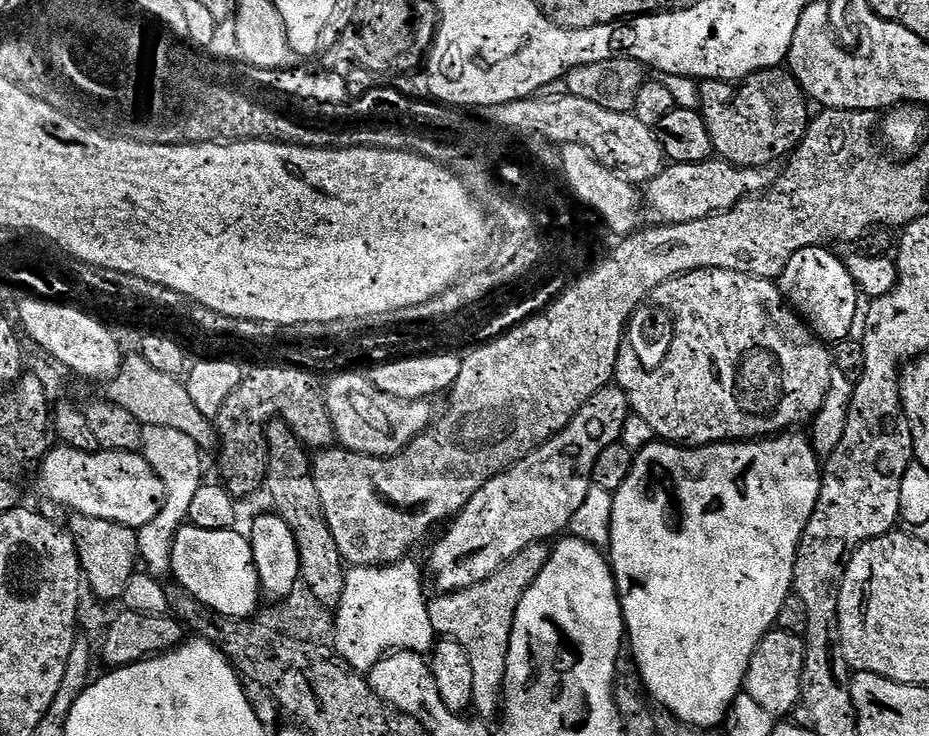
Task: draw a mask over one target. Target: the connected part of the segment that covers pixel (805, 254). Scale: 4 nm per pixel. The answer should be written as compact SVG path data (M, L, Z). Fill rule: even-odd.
M807 247L790 258L786 270L778 278L778 287L793 309L814 329L816 334L828 344L847 340L855 322L858 322L858 298L860 291L843 259L830 258L827 247Z

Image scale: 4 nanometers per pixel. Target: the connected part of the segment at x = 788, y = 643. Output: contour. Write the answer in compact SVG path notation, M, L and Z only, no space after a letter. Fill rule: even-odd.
M773 630L765 634L750 658L743 691L775 718L792 714L804 694L804 642L795 632Z

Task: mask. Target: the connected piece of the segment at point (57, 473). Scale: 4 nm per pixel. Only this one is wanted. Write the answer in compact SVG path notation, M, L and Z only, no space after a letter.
M69 446L57 447L45 452L38 465L40 477L36 484L46 499L56 504L69 504L73 513L134 529L146 526L159 514L165 497L164 484L143 455L107 450L84 453Z

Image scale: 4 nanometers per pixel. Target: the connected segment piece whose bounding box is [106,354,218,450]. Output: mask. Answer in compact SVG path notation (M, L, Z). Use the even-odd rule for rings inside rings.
M139 354L129 355L119 372L107 381L107 399L113 404L122 406L127 412L148 412L150 424L154 427L168 427L170 430L181 431L192 438L201 450L215 449L218 444L215 423L194 406L190 398L190 390L183 379L162 374L154 370ZM141 408L141 409L140 409Z

